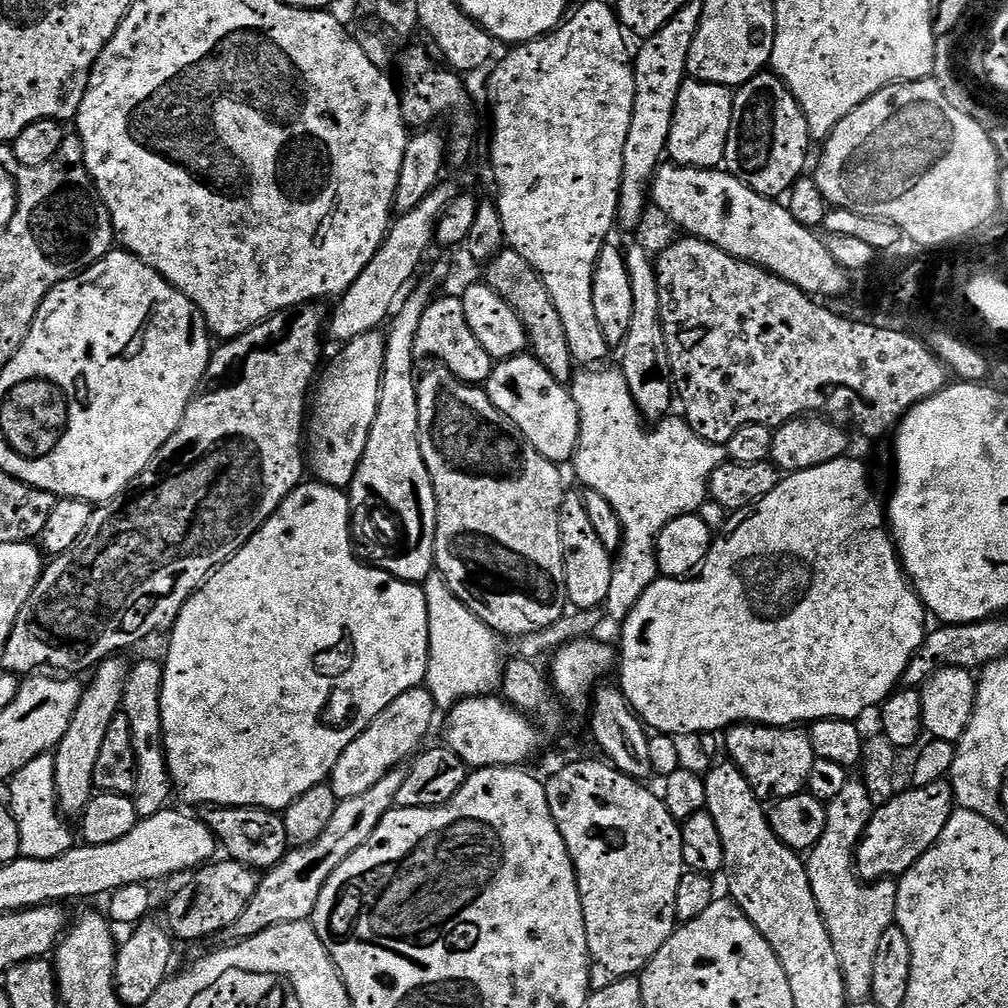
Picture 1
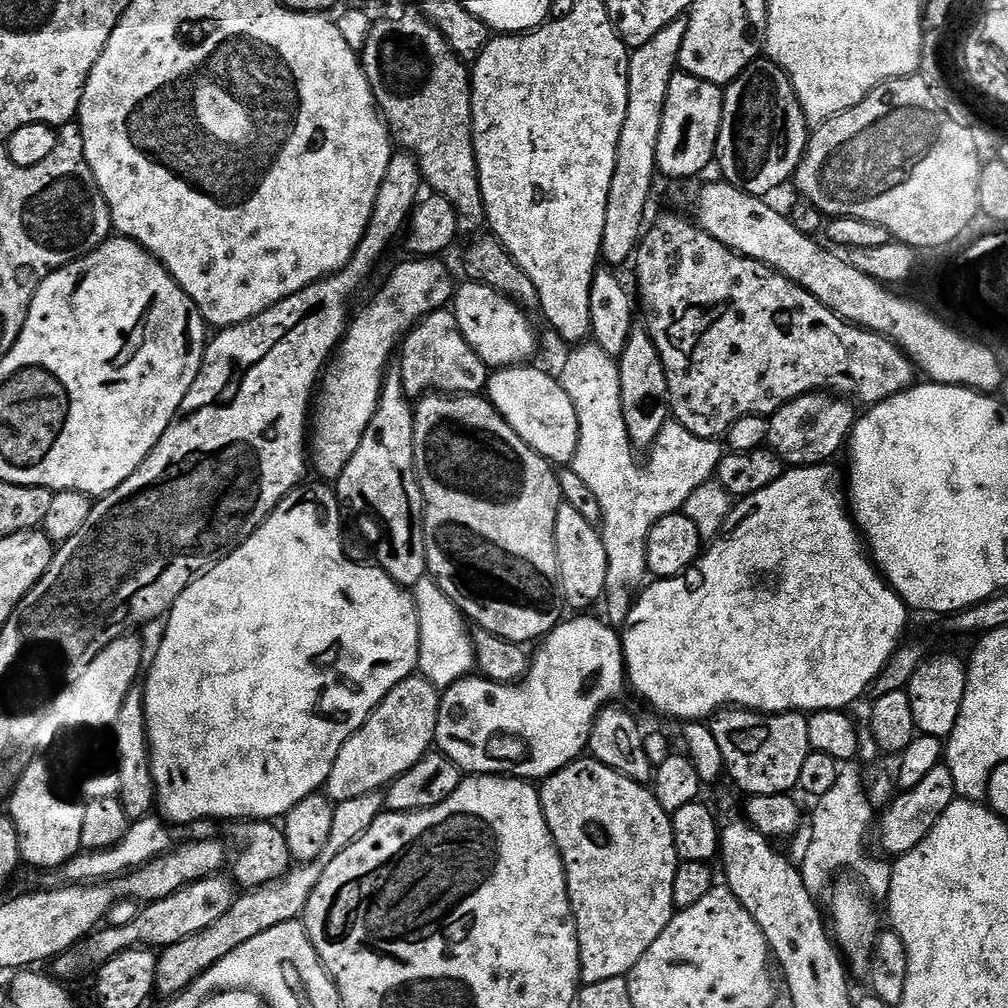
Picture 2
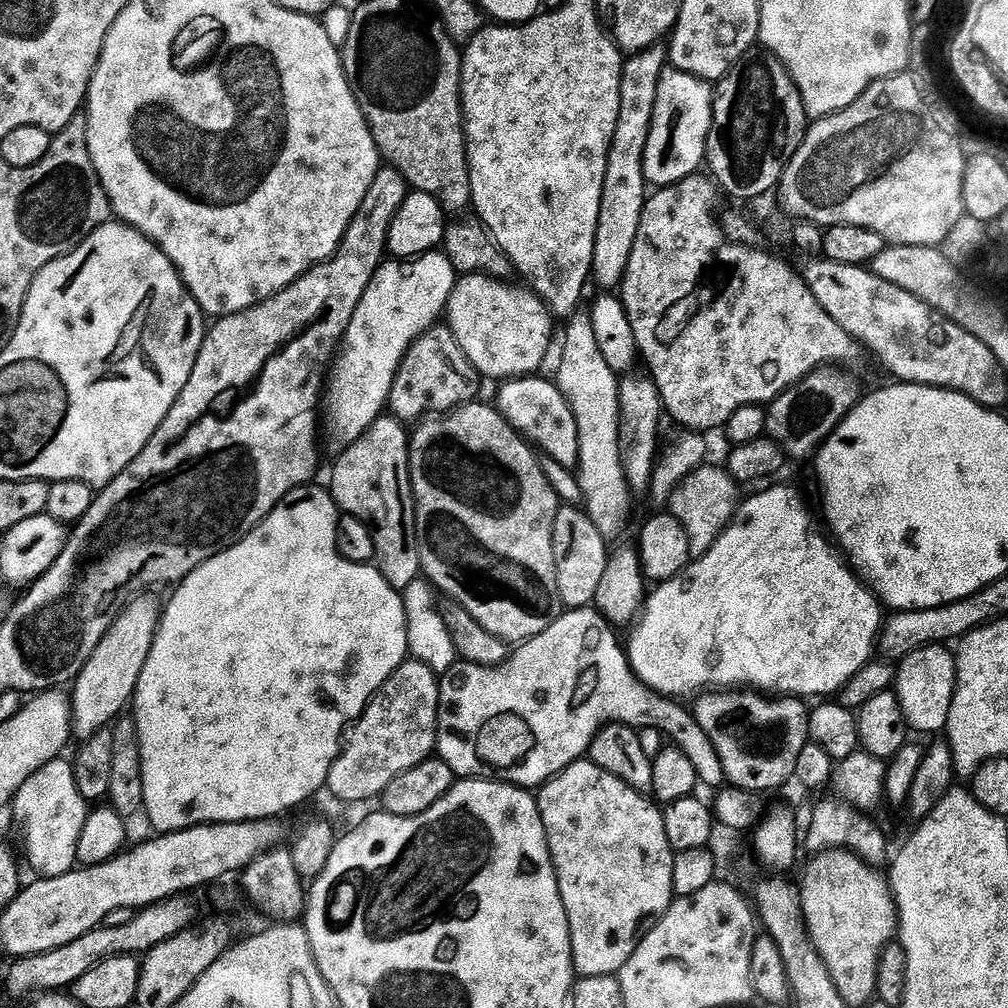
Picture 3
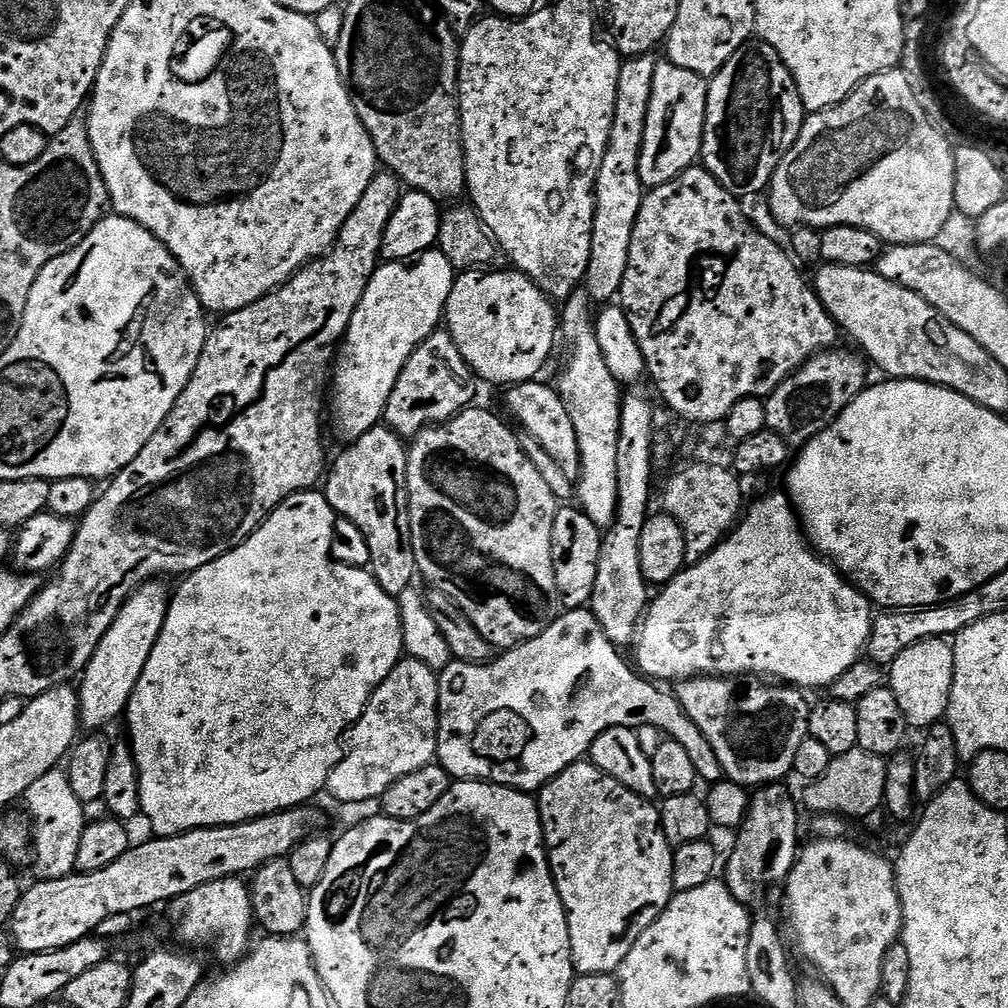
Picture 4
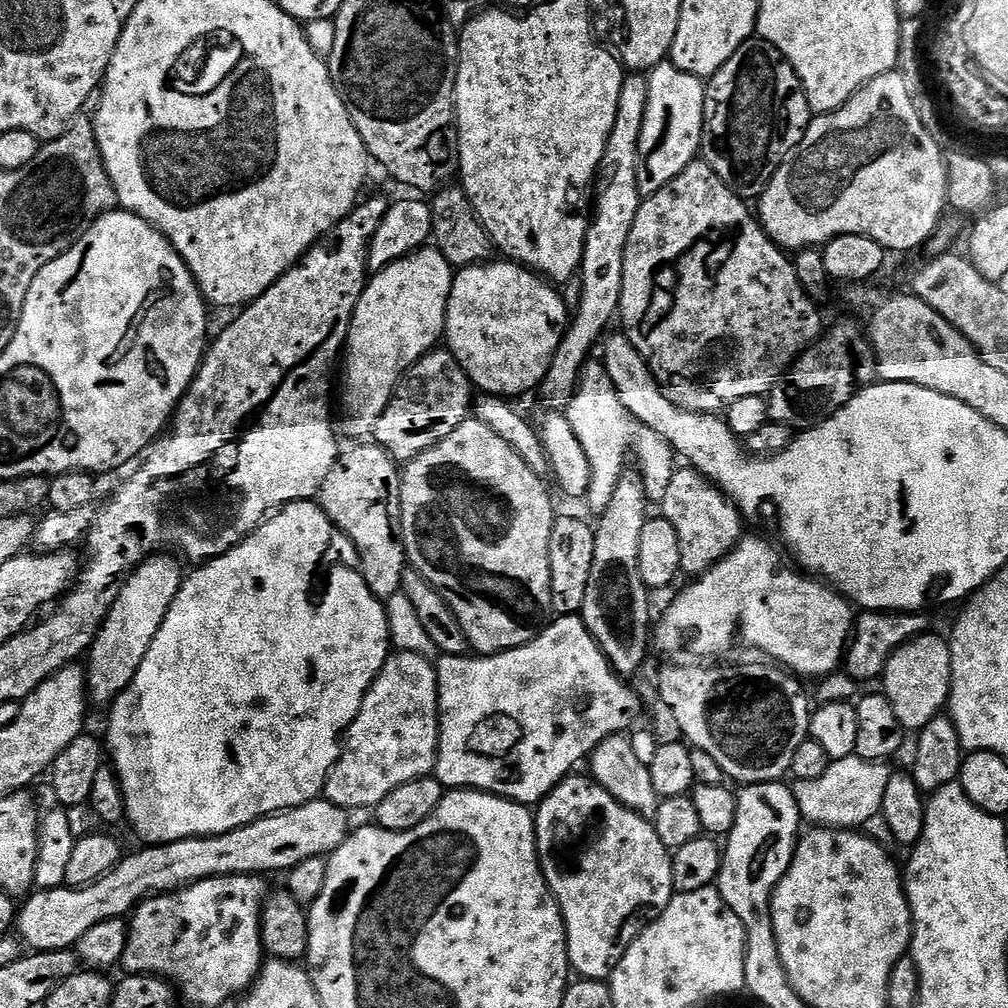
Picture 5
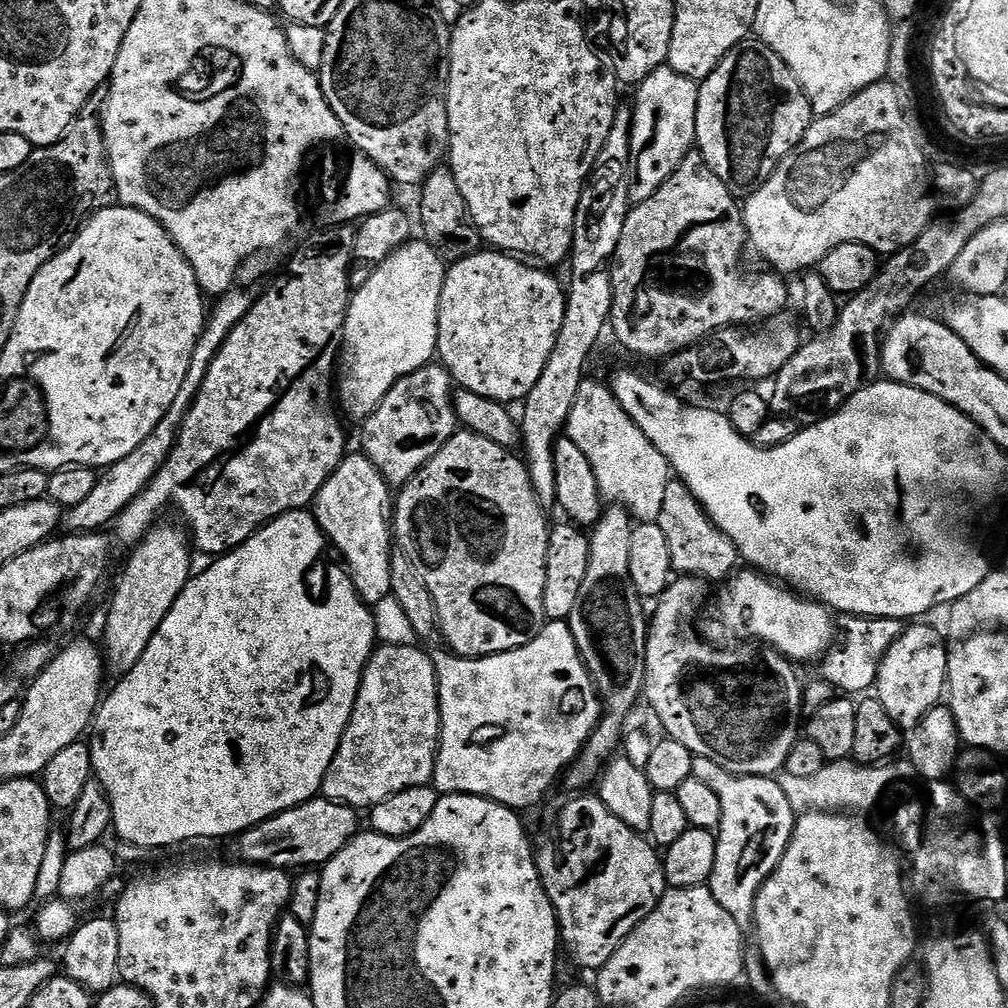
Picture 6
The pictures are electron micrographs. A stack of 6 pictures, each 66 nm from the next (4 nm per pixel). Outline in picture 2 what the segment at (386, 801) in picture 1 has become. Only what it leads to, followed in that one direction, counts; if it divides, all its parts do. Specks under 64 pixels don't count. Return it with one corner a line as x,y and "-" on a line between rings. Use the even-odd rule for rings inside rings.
383,791
362,794
362,798
339,801
334,807
334,826
324,847
323,858
293,867
287,876
272,884
264,884
261,888
245,891
237,897
229,912
222,918
218,918
218,922
214,922
214,926
186,938
182,942
171,944
170,947
159,953
158,968
162,973
162,983
158,988
159,995
171,998
176,993
183,992
202,973
213,968
222,958
226,958
226,954
230,954
234,950
238,950
238,946
250,942
250,938
258,938
258,934
262,934
274,926
290,924
297,918
303,917
308,899
314,888
318,886
328,861
334,859
338,854
342,854
355,840
360,839
364,831
375,822
385,808
386,796

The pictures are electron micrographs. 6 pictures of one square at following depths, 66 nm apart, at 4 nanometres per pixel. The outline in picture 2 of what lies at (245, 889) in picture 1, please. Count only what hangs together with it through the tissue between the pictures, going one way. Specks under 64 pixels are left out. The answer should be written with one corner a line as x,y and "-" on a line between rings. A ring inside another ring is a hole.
217,874
208,876
204,880
195,880
166,898
145,903
140,913
134,918
134,922
130,922
127,926
101,927
59,957
54,964
57,968
55,971
72,976
83,968
95,969
101,964
110,962
118,954
127,952
130,948
147,946
152,950
163,950
171,944
182,942
214,926
214,922
218,922
218,918
222,918
234,906
238,897
233,881
228,878
223,880
222,877
223,875

